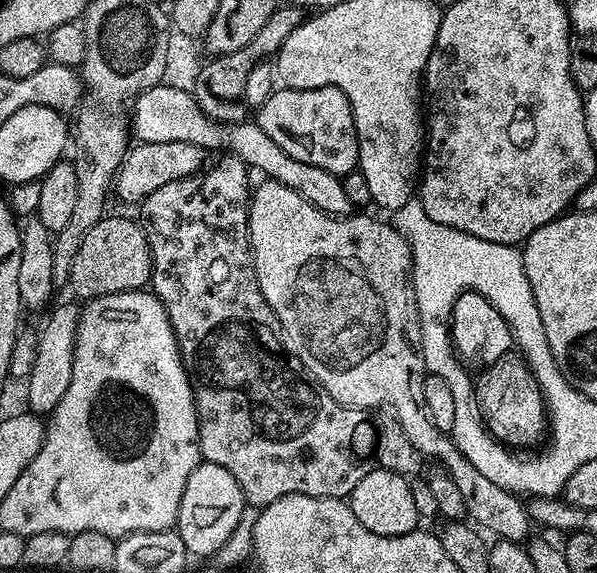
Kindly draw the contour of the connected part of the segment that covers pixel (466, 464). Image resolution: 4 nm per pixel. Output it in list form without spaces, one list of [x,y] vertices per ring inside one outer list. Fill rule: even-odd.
[[[271,180],[261,181],[261,186],[251,191],[250,201],[248,203],[248,239],[252,245],[252,259],[256,269],[256,279],[260,285],[262,296],[266,304],[274,312],[274,316],[280,322],[282,337],[291,353],[298,359],[301,367],[314,379],[315,385],[319,389],[325,390],[331,398],[338,400],[338,404],[350,406],[353,408],[369,408],[368,406],[384,406],[385,411],[396,415],[398,424],[402,424],[402,432],[418,448],[418,452],[423,454],[425,459],[432,460],[437,458],[441,462],[443,469],[454,480],[455,486],[458,487],[462,501],[466,504],[466,515],[481,531],[494,534],[497,539],[504,539],[516,543],[523,543],[524,537],[528,534],[530,519],[528,516],[527,505],[517,495],[511,494],[506,488],[498,488],[498,484],[486,480],[462,452],[452,442],[451,437],[445,431],[434,424],[430,412],[426,408],[426,396],[422,396],[422,384],[424,383],[425,369],[424,361],[420,355],[420,321],[418,320],[418,308],[414,300],[412,291],[412,250],[408,247],[408,241],[404,239],[387,221],[379,222],[376,218],[367,218],[364,212],[356,212],[351,216],[333,216],[324,214],[314,204],[310,204],[294,188],[286,188],[286,184],[274,182]]]

